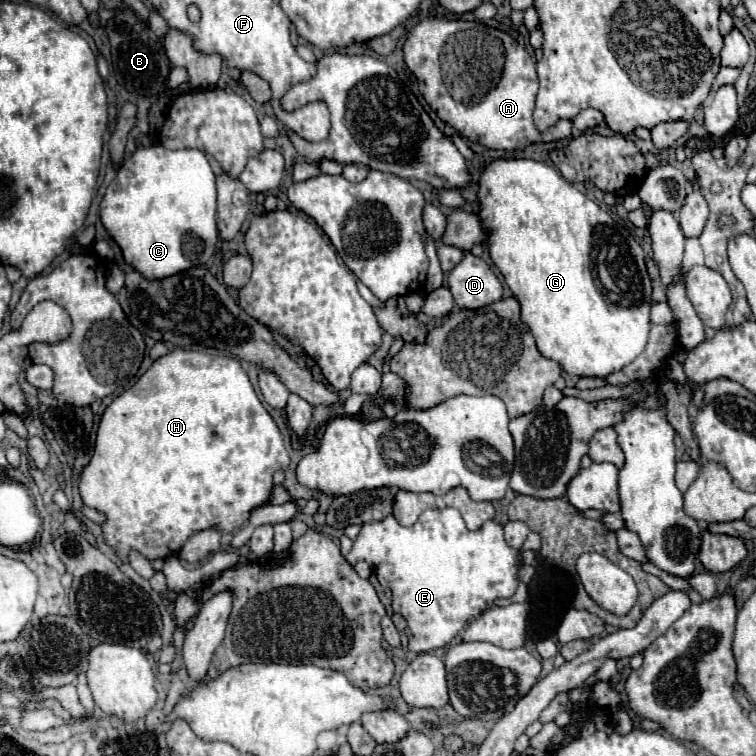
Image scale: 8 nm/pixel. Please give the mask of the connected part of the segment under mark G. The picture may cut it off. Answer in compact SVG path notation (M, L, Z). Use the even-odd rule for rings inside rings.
M498 159L492 165L488 165L480 177L480 189L478 189L478 199L480 199L480 219L482 225L488 229L488 245L490 245L490 257L494 261L494 265L500 269L500 273L504 275L508 287L512 289L512 293L516 295L516 299L522 305L522 321L530 327L538 351L546 357L552 359L556 363L562 365L562 369L568 375L574 377L608 377L620 369L624 369L626 365L630 365L644 349L648 343L648 333L650 333L650 305L652 305L652 285L650 285L650 277L644 265L644 253L642 247L636 243L636 239L626 231L626 227L618 225L608 211L600 209L594 201L590 201L584 193L580 193L572 183L568 183L564 177L560 177L560 173L540 161L532 161L532 159Z

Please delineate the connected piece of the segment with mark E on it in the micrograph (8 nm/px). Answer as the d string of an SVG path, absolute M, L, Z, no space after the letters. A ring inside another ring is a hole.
M454 507L428 509L410 527L402 527L392 515L378 523L364 525L354 539L352 551L346 555L346 559L350 565L368 561L380 585L392 589L392 609L406 619L412 631L408 649L414 653L426 653L448 645L466 627L466 623L478 617L496 599L512 597L520 583L520 561L516 559L516 551L504 541L502 525L498 525L496 521L486 521L478 531L470 531L466 529L460 511Z

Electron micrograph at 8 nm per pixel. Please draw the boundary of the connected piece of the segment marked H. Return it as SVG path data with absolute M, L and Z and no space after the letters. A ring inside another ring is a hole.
M174 349L172 353L156 359L152 367L136 381L134 387L118 395L104 411L98 427L98 437L96 437L96 449L92 455L92 461L88 467L84 467L82 477L80 477L80 495L88 507L94 507L102 513L106 513L106 523L102 525L104 537L108 545L112 545L118 555L128 561L130 549L140 551L146 559L166 559L168 555L174 555L180 551L180 547L186 543L186 539L192 535L192 531L202 531L208 527L218 527L222 533L234 531L236 527L242 527L242 523L250 517L252 509L268 503L270 493L272 493L272 475L274 471L284 471L290 465L288 451L284 447L284 437L270 417L270 413L264 409L260 399L256 397L256 391L234 357L222 357L222 355L208 355L200 351L186 351L186 349Z

